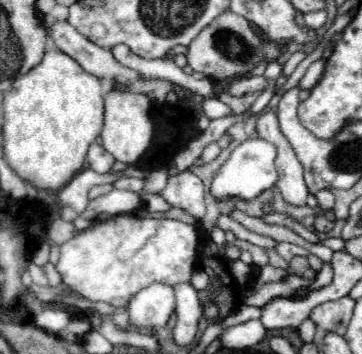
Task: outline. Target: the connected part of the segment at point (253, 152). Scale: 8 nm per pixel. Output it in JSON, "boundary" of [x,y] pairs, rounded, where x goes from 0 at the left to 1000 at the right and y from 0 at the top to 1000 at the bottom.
{"boundary":[[[691,387],[674,404],[663,404],[635,444],[619,455],[619,466],[602,477],[602,489],[586,506],[580,523],[580,551],[597,568],[630,562],[630,556],[657,556],[674,568],[696,568],[707,562],[724,540],[751,534],[762,517],[762,472],[757,472],[757,444],[762,444],[762,421],[751,415],[751,404],[718,393],[718,387]]]}

